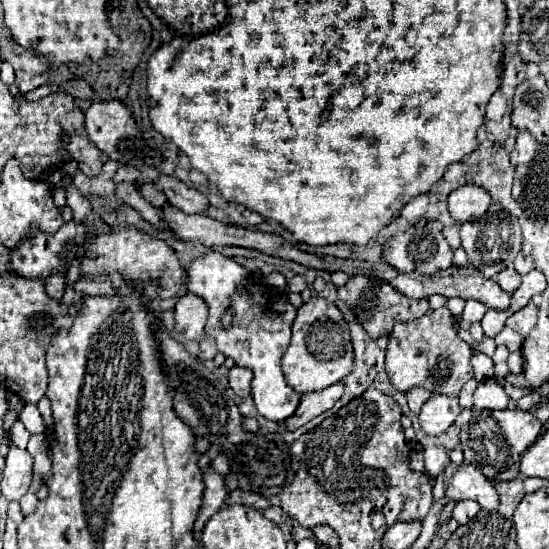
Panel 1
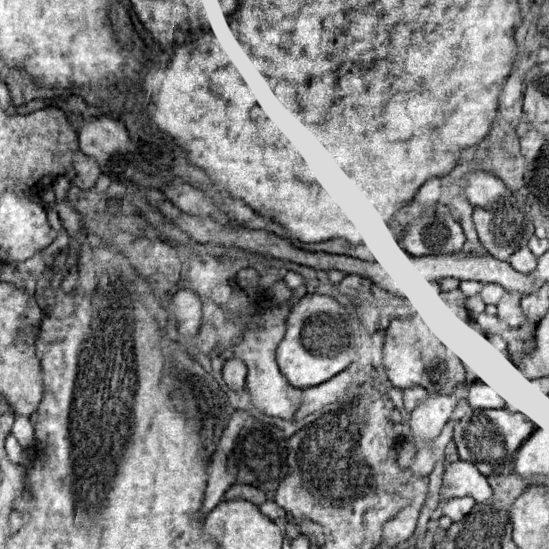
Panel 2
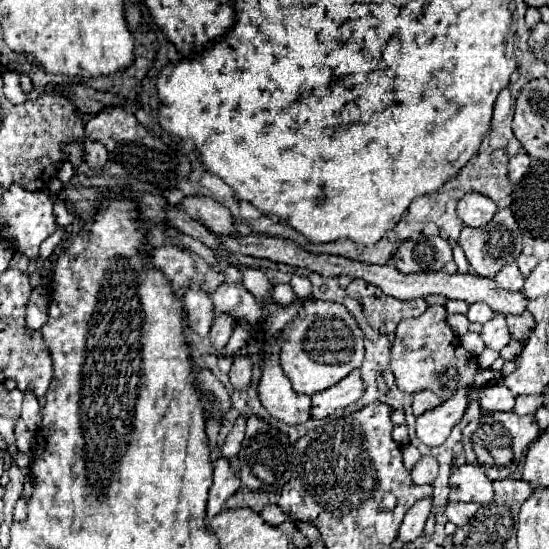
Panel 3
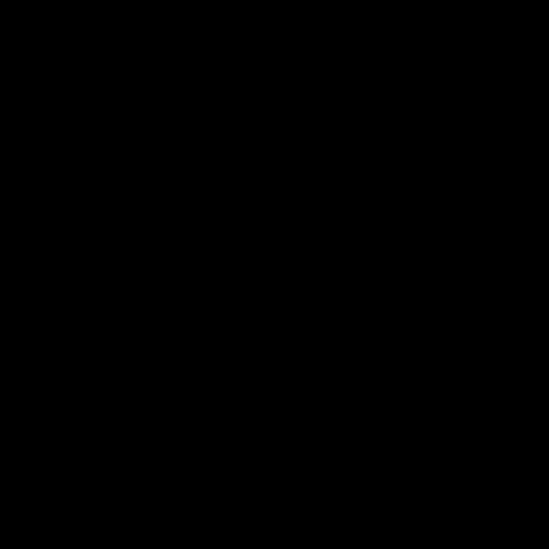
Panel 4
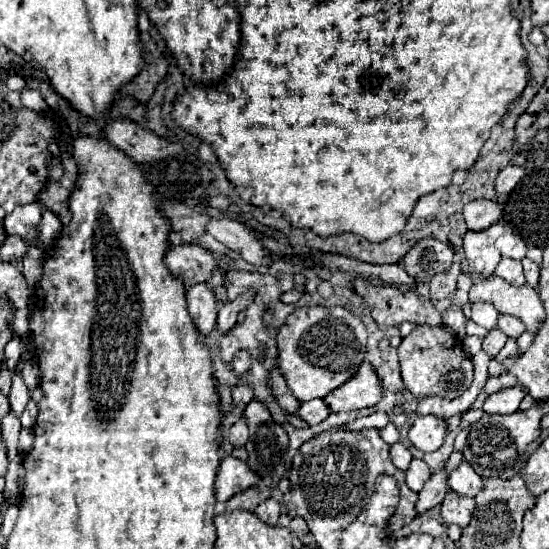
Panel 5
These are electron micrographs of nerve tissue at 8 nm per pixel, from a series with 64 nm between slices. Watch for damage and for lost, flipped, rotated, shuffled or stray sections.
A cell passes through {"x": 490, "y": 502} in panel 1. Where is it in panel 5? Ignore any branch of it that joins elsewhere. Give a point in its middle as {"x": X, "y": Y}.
{"x": 463, "y": 480}

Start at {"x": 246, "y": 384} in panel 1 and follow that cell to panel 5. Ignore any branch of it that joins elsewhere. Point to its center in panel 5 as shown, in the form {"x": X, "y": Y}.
{"x": 242, "y": 362}

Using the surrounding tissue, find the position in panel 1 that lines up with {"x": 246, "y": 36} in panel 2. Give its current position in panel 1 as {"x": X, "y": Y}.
{"x": 239, "y": 49}

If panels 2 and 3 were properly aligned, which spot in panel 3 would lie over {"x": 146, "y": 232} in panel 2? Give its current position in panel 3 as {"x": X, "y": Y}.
{"x": 151, "y": 237}

